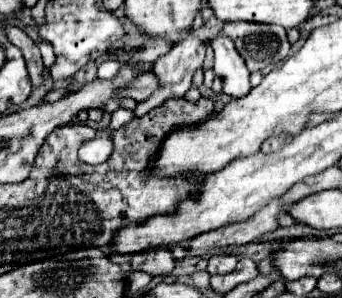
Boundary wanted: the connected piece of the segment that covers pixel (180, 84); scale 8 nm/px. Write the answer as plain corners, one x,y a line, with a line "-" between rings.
188,33
184,39
174,43
174,47
154,63
154,73
158,75
160,83
164,83
164,87
160,91
154,91
148,101
138,103
134,109
136,117
150,113
170,97
184,97
192,85
194,71
204,63
204,55
206,43
194,33

